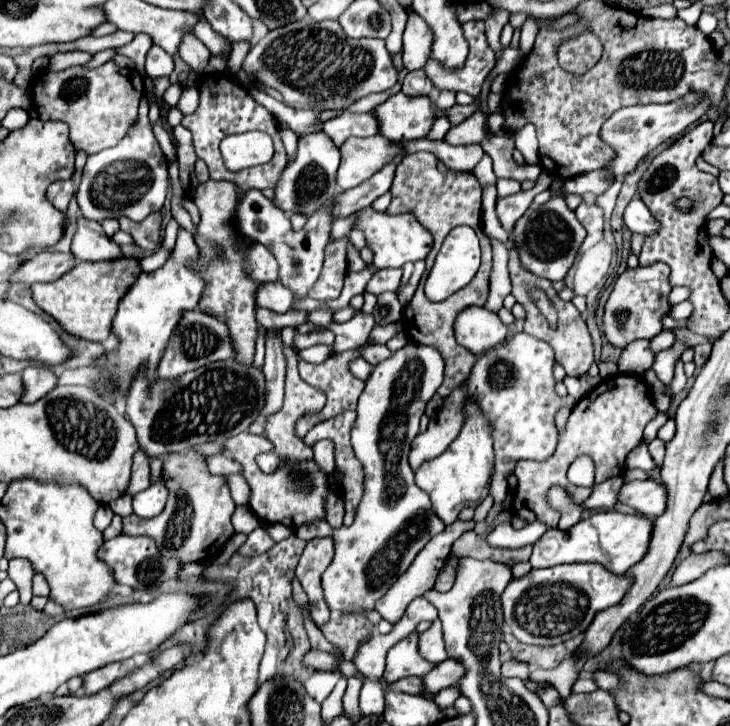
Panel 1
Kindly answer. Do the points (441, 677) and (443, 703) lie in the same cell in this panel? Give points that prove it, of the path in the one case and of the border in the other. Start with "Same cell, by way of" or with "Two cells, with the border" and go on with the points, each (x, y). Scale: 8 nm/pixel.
Two cells, with the border (432, 698), (439, 691), (453, 685), (455, 686)

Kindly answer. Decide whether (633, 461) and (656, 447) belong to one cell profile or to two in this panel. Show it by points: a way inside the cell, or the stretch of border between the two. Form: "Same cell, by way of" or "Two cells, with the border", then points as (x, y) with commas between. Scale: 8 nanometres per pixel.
Two cells, with the border (648, 444), (648, 450), (652, 455), (653, 461), (655, 461), (655, 463), (660, 468)

